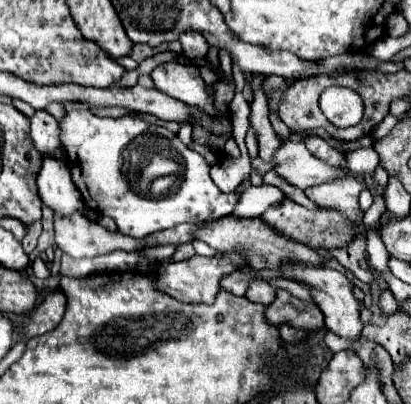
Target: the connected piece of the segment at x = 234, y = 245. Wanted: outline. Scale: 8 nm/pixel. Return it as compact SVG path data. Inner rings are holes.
M226 215L220 217L218 221L208 221L204 223L204 227L196 229L192 233L192 239L204 241L210 247L214 247L220 253L228 253L228 251L238 251L254 269L272 269L278 265L278 261L282 259L298 259L304 263L312 263L312 265L320 265L322 259L320 255L296 241L290 241L288 237L282 237L280 233L276 233L274 229L270 229L270 225L266 225L262 221L262 217L236 217L236 215Z

